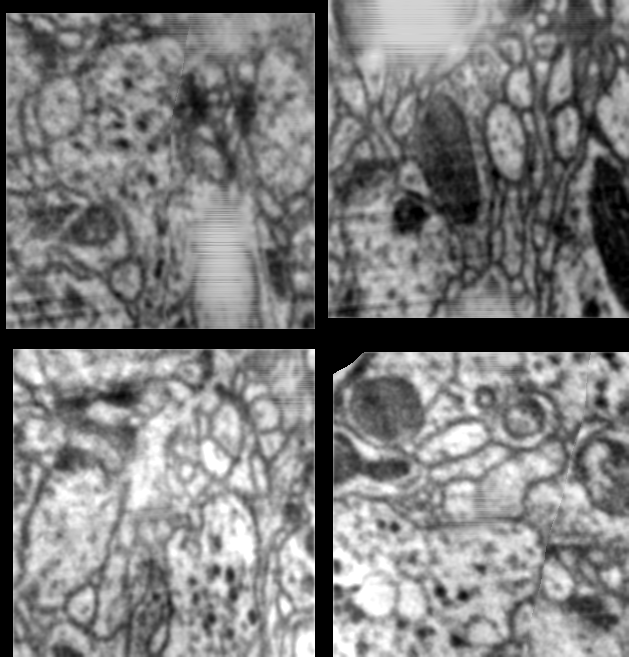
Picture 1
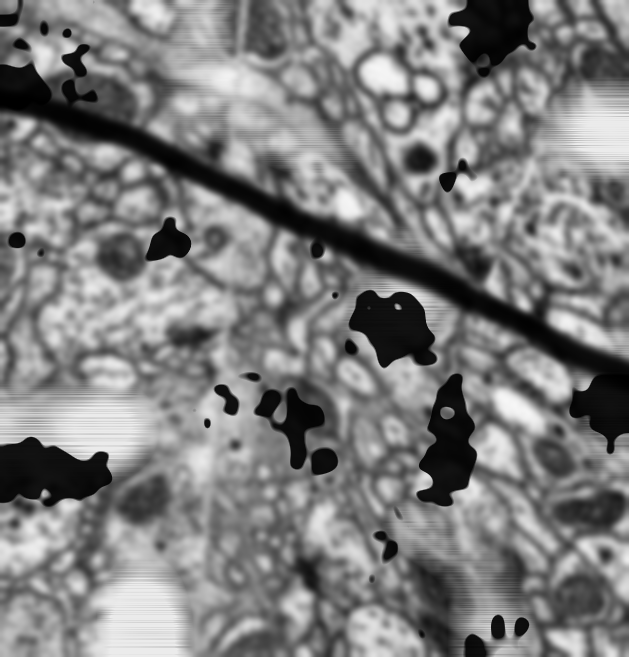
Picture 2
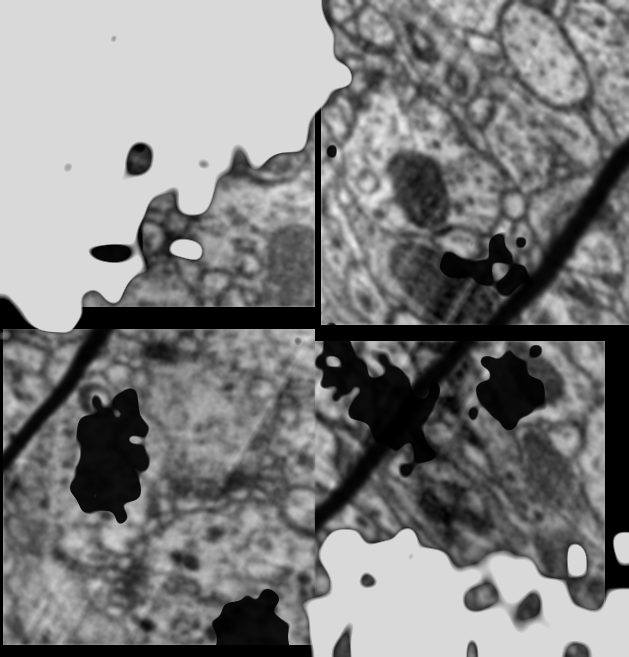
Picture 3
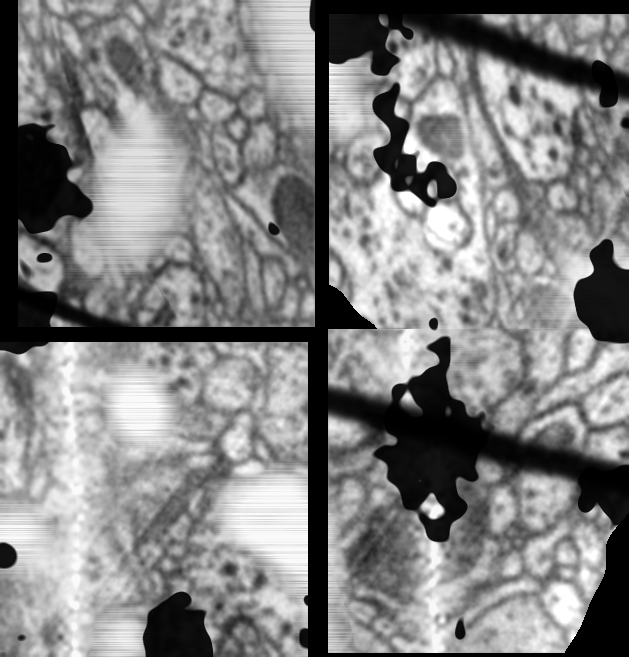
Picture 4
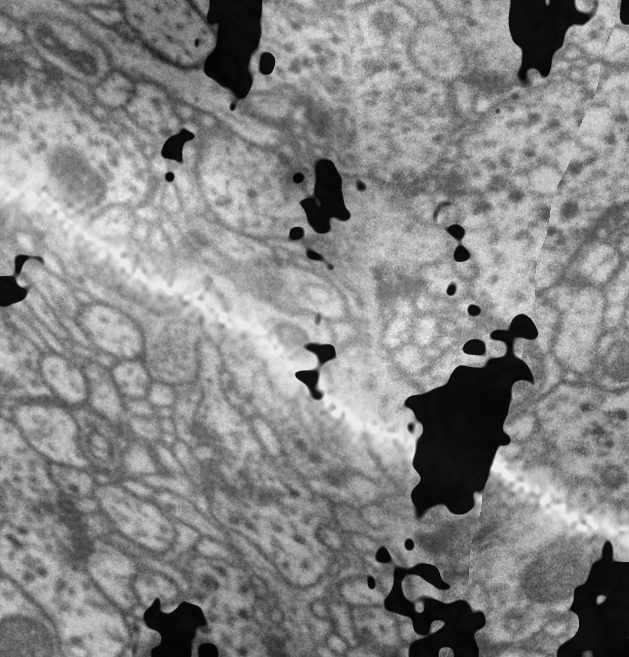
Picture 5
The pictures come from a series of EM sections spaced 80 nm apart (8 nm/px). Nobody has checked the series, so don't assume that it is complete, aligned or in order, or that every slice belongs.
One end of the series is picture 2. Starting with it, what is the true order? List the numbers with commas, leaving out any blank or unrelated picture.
2, 4, 1, 5, 3

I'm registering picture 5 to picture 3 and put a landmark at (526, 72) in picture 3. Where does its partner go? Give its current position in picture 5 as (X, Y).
(153, 37)

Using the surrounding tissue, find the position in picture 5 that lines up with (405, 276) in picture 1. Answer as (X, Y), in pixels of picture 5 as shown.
(47, 151)

